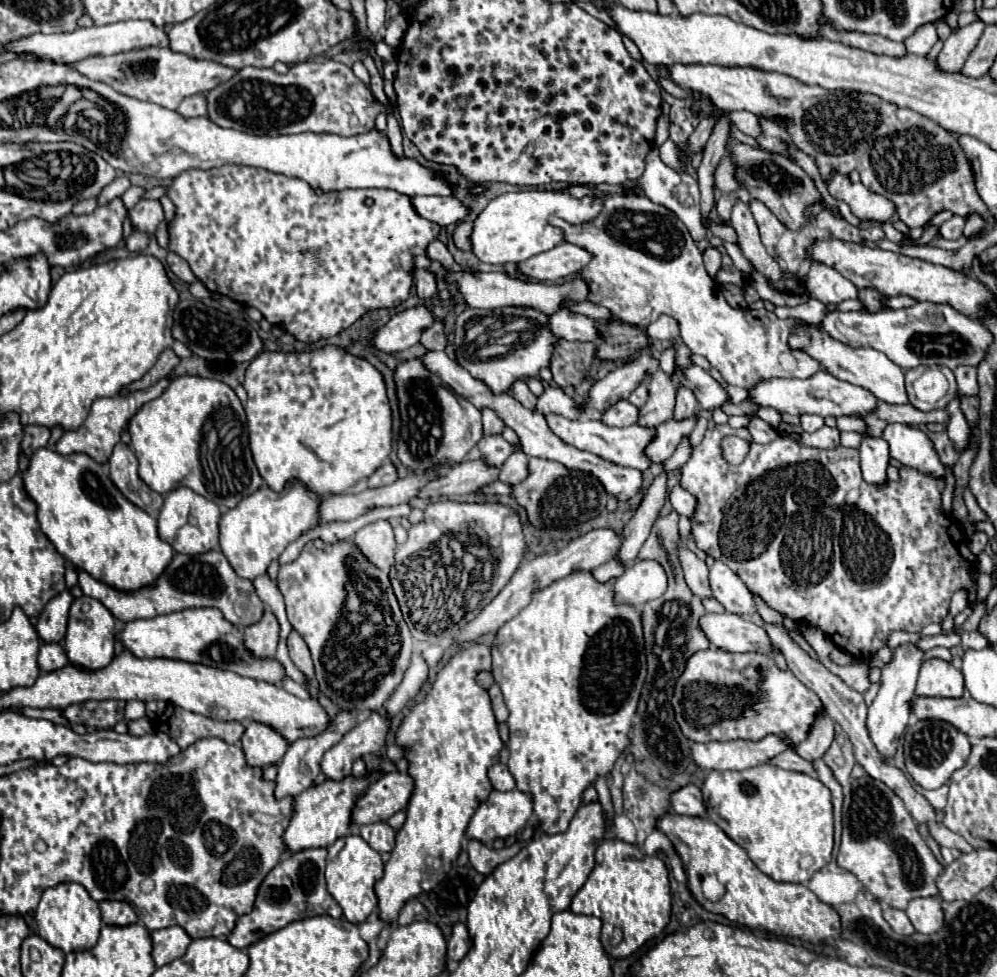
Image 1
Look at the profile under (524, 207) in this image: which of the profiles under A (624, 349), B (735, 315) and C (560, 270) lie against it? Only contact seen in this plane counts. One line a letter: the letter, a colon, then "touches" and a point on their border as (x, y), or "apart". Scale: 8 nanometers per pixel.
A: apart
B: touches (573, 222)
C: touches (539, 252)

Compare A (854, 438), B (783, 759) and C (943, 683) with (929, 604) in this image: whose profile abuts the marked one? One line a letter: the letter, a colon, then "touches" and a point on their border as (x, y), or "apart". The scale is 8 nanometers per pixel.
A: touches (848, 447)
B: apart
C: apart

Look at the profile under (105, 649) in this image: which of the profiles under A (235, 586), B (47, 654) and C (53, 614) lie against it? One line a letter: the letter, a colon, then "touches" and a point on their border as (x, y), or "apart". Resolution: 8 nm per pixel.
A: touches (104, 606)
B: touches (65, 654)
C: touches (67, 622)

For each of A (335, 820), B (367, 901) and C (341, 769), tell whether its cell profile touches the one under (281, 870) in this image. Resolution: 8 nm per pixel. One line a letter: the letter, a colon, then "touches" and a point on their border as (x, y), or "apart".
A: touches (307, 848)
B: touches (325, 882)
C: apart

